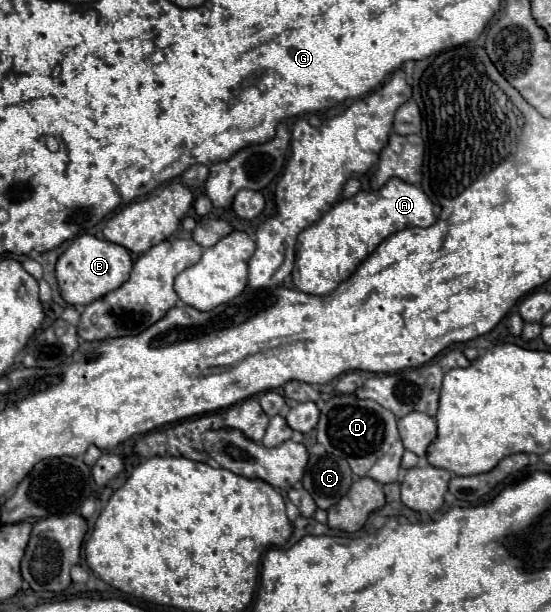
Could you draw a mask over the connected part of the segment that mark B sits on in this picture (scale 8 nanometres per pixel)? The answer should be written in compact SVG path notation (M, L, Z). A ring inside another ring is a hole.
M85 233L77 237L57 261L57 283L61 289L61 297L69 305L89 305L105 297L109 291L121 287L125 279L129 279L131 269L133 261L125 247Z

